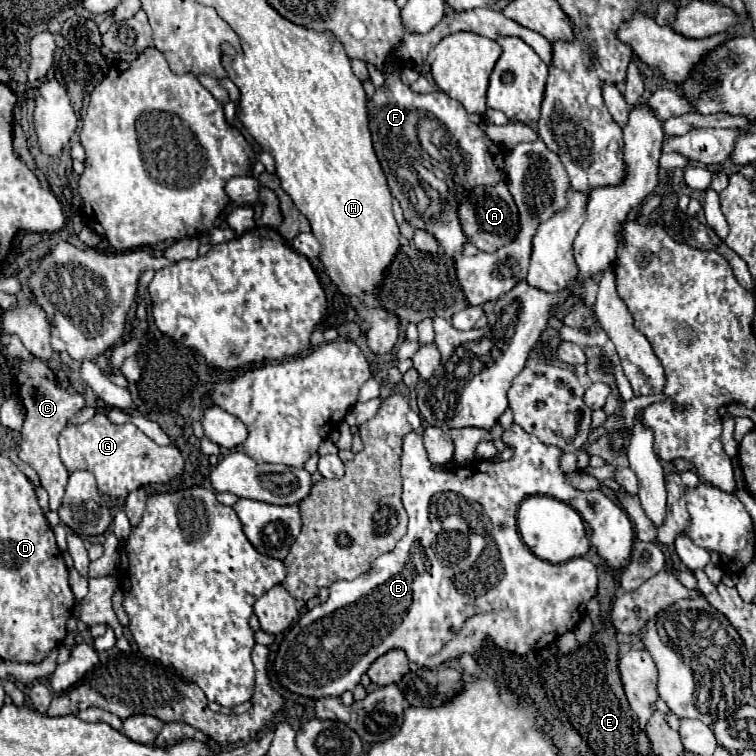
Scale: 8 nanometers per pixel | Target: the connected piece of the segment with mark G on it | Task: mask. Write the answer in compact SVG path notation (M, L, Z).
M101 412L96 413L89 422L67 426L59 436L59 446L61 460L69 472L83 468L93 472L99 492L113 498L127 496L139 486L169 482L183 472L183 456L175 446L157 446L135 424L111 424Z

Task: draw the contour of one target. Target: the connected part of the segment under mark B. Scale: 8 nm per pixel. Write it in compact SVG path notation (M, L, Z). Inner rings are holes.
M517 424L503 434L503 442L513 450L515 456L509 462L473 460L469 466L445 470L435 468L427 460L423 436L419 432L411 432L403 438L401 478L403 506L409 514L407 534L391 552L379 556L367 574L361 574L351 582L333 582L329 586L329 600L305 612L291 626L291 630L283 636L273 660L275 678L283 688L307 698L337 698L343 692L353 690L367 668L389 650L403 650L409 662L421 668L435 668L441 662L459 656L451 654L459 652L457 648L451 648L451 640L457 638L463 624L471 616L483 616L485 636L491 638L497 648L517 656L527 656L535 650L535 646L549 646L583 620L587 602L597 594L597 566L587 558L573 558L561 564L551 564L537 558L519 536L515 518L519 504L533 494L553 496L571 504L593 530L597 552L609 566L625 566L629 562L633 546L631 520L627 512L613 504L601 490L577 492L573 486L569 486L559 468L559 448L541 444Z

